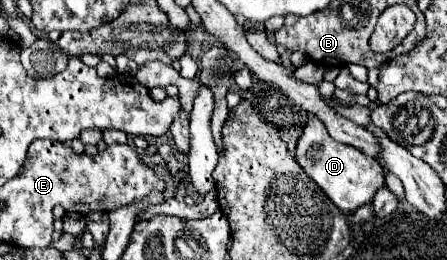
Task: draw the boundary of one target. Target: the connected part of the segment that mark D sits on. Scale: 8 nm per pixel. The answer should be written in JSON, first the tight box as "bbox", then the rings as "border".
{"bbox":[294,117,384,211],"border":[[[312,117],[302,129],[302,135],[296,143],[294,159],[320,189],[354,189],[354,211],[362,205],[370,205],[376,191],[384,187],[384,175],[378,161],[372,157],[366,157],[362,151],[354,147],[346,147],[334,141],[326,133],[326,127],[322,125],[322,121],[318,121],[316,117]]]}

